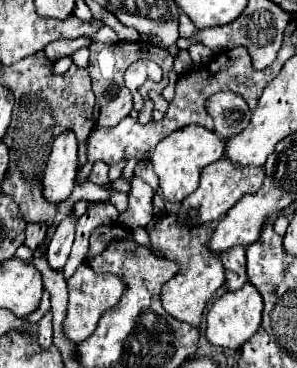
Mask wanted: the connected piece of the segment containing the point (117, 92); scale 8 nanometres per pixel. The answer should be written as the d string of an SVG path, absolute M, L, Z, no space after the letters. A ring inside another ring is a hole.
M95 42L89 46L89 52L91 52L91 58L89 58L89 74L91 74L91 82L93 82L93 92L95 92L95 110L93 110L93 116L95 116L95 122L97 126L115 126L119 124L125 116L129 116L129 112L133 110L133 104L131 104L131 92L129 88L125 86L125 80L123 80L123 74L125 70L137 62L139 58L151 58L153 62L157 62L161 68L163 68L163 86L167 86L167 72L173 68L173 56L165 50L165 48L159 48L159 46L153 46L153 44L143 44L143 42L117 42L117 44L101 44L101 42Z

